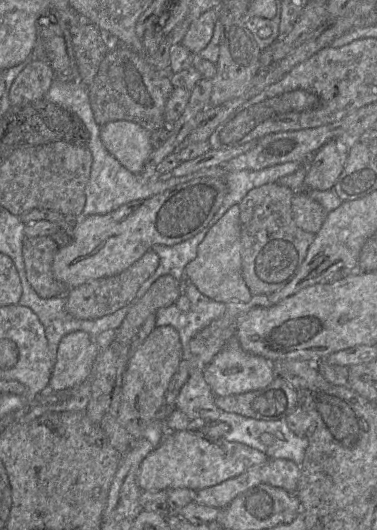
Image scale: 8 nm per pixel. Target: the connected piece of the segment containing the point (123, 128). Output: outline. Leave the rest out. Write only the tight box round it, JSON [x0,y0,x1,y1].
[100,120,153,174]

